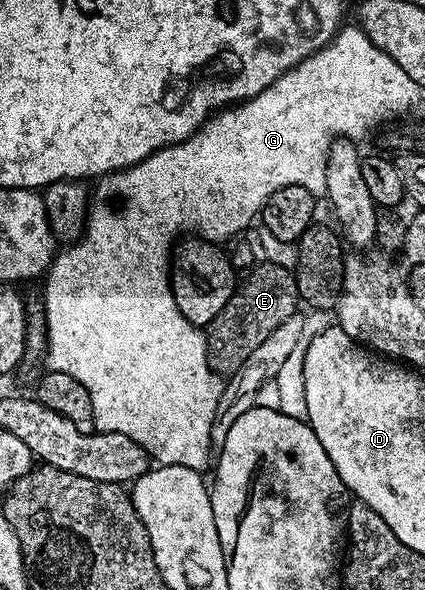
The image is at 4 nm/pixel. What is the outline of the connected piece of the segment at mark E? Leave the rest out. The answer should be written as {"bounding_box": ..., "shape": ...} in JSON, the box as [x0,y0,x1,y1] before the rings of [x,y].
{"bounding_box":[205,261,301,377],"shape":[[[266,261],[258,262],[257,265],[242,283],[240,280],[223,311],[214,314],[210,318],[209,327],[205,329],[209,362],[212,369],[223,377],[233,376],[246,362],[247,356],[251,355],[280,323],[294,317],[301,305],[296,274],[292,270]]]}

